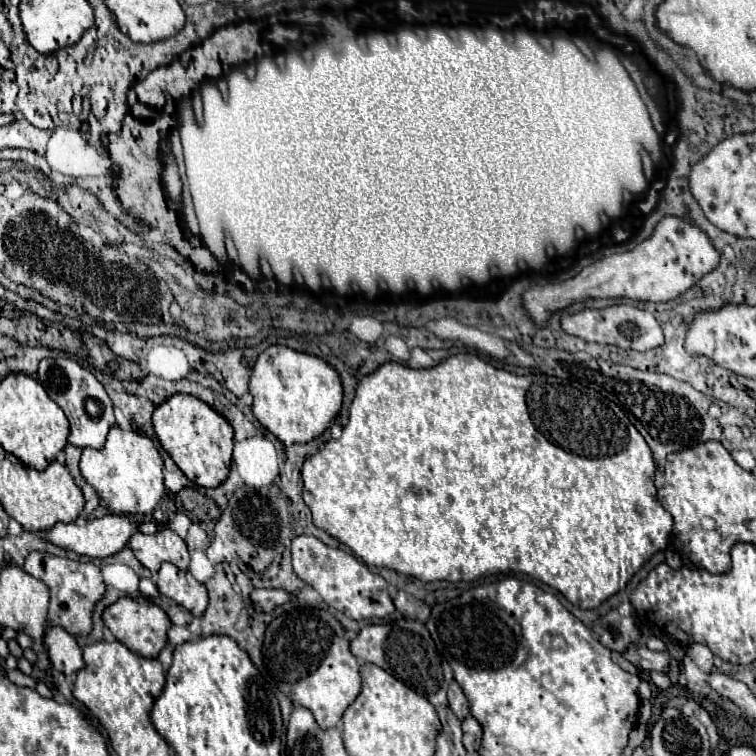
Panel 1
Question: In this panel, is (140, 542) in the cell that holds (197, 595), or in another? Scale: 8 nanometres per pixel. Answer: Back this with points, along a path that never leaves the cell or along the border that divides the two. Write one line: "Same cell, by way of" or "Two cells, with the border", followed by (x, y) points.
Two cells, with the border (156, 575), (164, 562), (173, 563), (173, 565), (175, 565), (175, 567), (178, 567), (179, 569), (188, 570)

